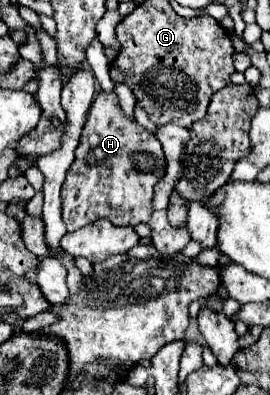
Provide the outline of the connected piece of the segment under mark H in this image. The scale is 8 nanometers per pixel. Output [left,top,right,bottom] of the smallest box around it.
[62,92,166,232]

